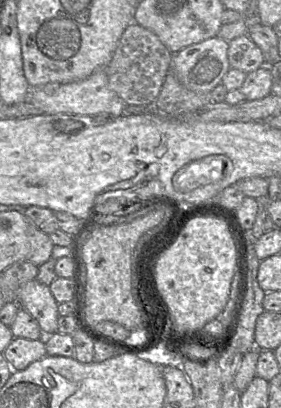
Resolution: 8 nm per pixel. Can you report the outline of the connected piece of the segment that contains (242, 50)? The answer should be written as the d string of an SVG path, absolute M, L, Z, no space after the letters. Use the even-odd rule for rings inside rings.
M247 34L228 42L228 62L230 68L249 73L265 65L261 49Z

